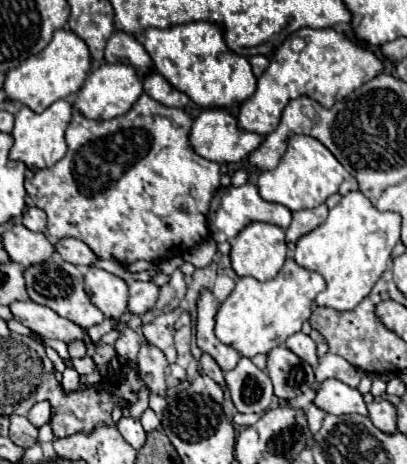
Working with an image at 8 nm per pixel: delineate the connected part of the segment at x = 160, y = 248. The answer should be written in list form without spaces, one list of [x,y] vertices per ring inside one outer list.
[[[141,95],[139,101],[133,105],[131,111],[127,111],[125,115],[119,115],[115,119],[109,119],[109,121],[95,121],[95,119],[87,119],[85,115],[81,115],[79,111],[73,113],[73,119],[65,131],[65,141],[67,141],[67,153],[61,161],[57,161],[53,167],[49,169],[41,169],[35,173],[35,177],[27,179],[25,181],[25,189],[27,189],[27,195],[31,197],[33,205],[43,209],[47,213],[47,235],[51,241],[57,241],[61,237],[75,237],[75,239],[81,239],[83,243],[89,245],[89,249],[101,257],[101,259],[117,259],[121,265],[131,265],[139,259],[145,259],[145,261],[153,261],[153,263],[161,263],[165,259],[171,259],[171,257],[177,257],[177,255],[185,255],[193,245],[201,243],[201,239],[205,239],[209,235],[209,227],[207,227],[207,219],[205,219],[205,211],[209,209],[209,199],[213,197],[213,191],[217,191],[219,187],[219,179],[223,175],[223,169],[225,165],[221,163],[215,163],[215,161],[209,161],[209,159],[203,159],[201,155],[197,155],[191,147],[191,141],[189,141],[189,135],[191,135],[191,125],[193,125],[193,117],[185,111],[185,109],[175,109],[175,107],[165,107],[161,103],[157,103],[155,99],[151,99],[149,95]]]

